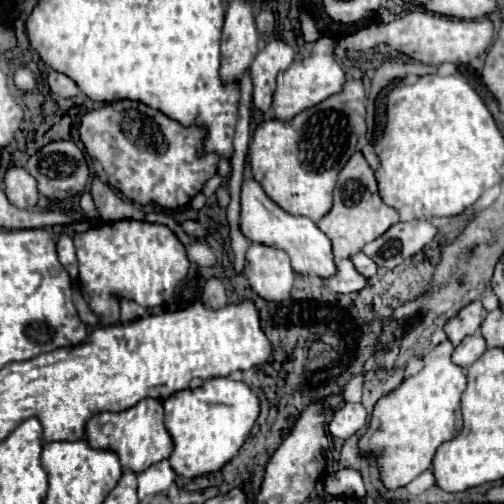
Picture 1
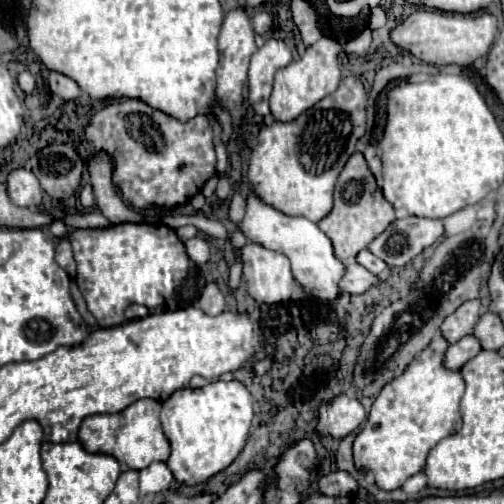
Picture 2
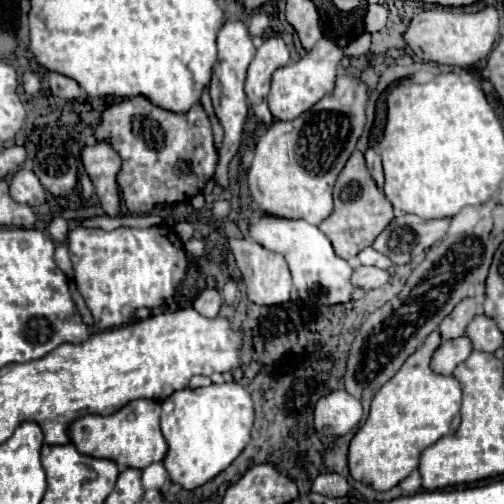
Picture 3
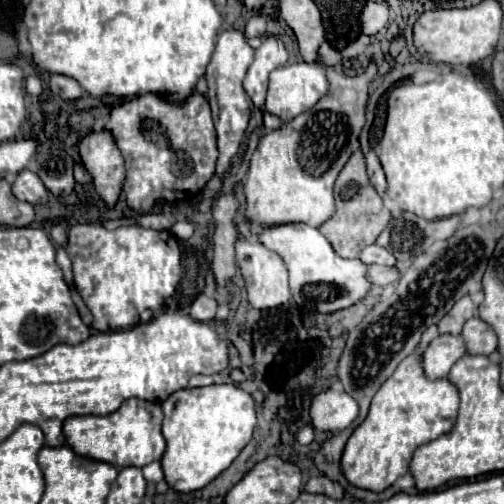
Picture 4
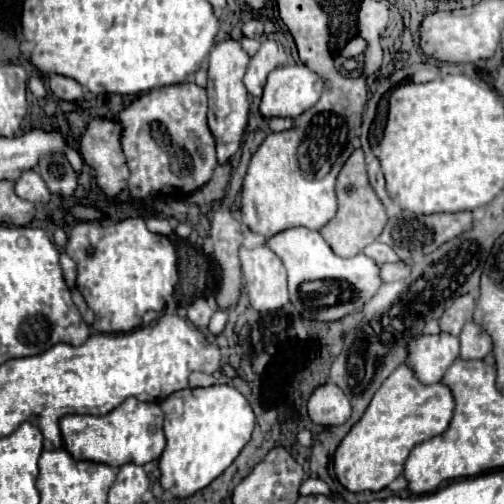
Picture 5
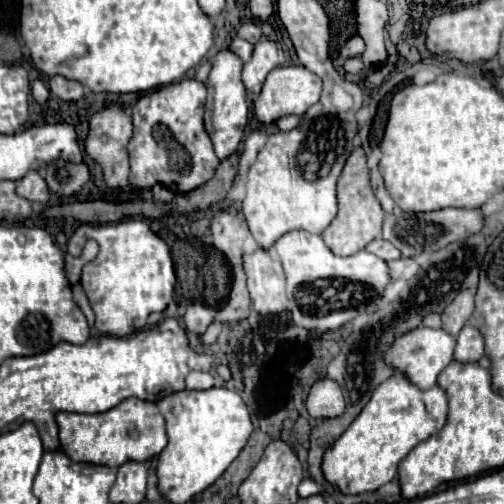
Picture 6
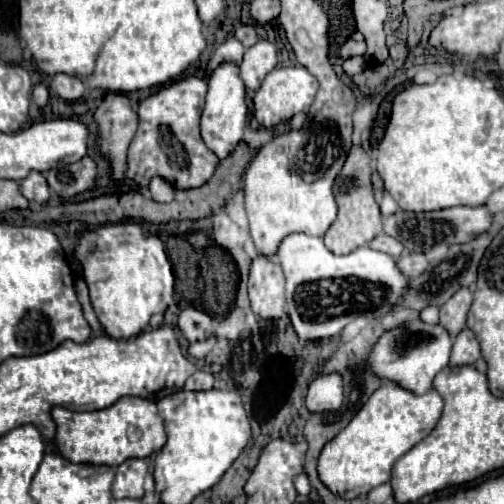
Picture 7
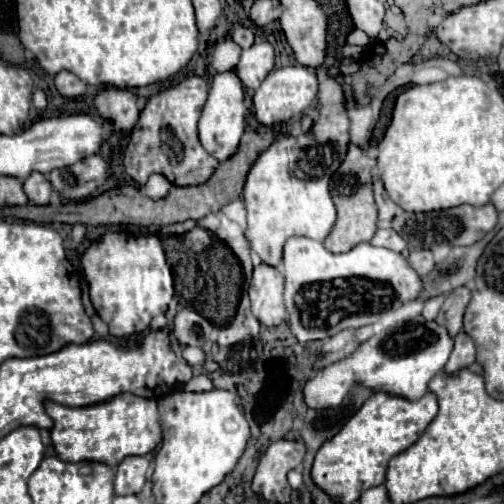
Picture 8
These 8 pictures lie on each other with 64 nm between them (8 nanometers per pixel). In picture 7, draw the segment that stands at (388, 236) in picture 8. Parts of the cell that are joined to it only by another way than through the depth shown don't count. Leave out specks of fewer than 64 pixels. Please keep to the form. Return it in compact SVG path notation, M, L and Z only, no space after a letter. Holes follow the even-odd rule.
M378 234L368 246L378 250L378 252L384 252L384 254L388 254L392 258L398 258L402 254L402 250L404 250L404 248L400 248L398 240L392 240L390 236L384 236L384 234Z

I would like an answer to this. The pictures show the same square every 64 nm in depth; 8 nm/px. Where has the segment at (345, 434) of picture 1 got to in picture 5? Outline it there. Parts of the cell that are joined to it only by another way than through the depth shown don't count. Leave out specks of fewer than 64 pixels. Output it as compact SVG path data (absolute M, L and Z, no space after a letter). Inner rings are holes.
M332 382L316 388L308 400L308 416L316 426L342 426L352 416L352 406L346 394Z

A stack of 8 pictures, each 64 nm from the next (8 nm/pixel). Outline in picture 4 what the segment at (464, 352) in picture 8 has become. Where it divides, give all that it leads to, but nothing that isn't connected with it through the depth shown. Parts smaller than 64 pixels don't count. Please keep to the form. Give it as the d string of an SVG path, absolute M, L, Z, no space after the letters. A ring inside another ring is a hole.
M472 318L462 330L464 342L468 344L468 354L492 354L498 348L498 336L490 324L480 318Z

